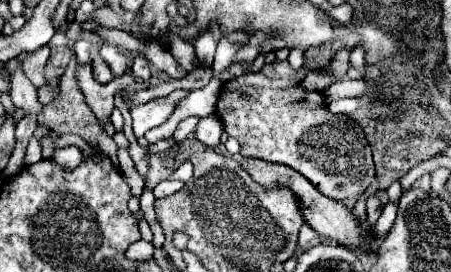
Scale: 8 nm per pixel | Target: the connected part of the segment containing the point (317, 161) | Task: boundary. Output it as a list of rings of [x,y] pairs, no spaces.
[[[276,59],[272,66],[264,66],[260,72],[242,74],[234,80],[228,80],[216,104],[216,114],[220,116],[224,130],[240,142],[242,156],[262,158],[268,162],[290,166],[304,178],[308,178],[318,192],[332,200],[358,198],[376,178],[372,150],[364,130],[348,116],[332,114],[326,108],[322,94],[308,92],[300,82],[294,82],[294,76],[296,72],[290,68],[288,61]]]

